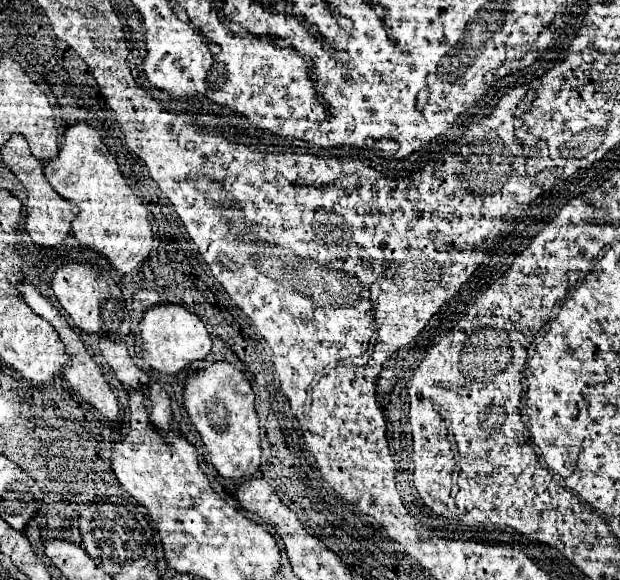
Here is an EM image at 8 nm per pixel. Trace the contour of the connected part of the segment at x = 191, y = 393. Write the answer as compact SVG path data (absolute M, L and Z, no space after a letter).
M214 362L208 368L188 376L184 386L184 406L194 428L202 436L210 462L222 478L238 480L258 470L262 448L258 416L254 412L254 392L240 370L228 362Z

